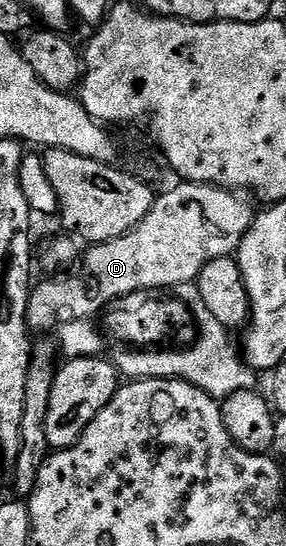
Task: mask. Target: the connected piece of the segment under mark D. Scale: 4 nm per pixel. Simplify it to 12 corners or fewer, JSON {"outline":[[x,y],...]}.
{"outline":[[218,185],[157,196],[97,242],[80,279],[39,282],[29,326],[95,318],[120,295],[193,284],[252,225]]}

